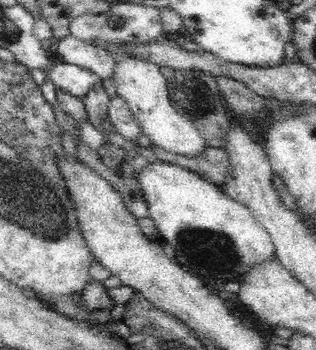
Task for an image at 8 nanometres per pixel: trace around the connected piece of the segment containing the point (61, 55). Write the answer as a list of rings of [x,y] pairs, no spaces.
[[[72,34],[59,39],[57,44],[53,47],[57,60],[88,69],[102,80],[109,79],[114,74],[114,58],[104,48],[82,41]]]

